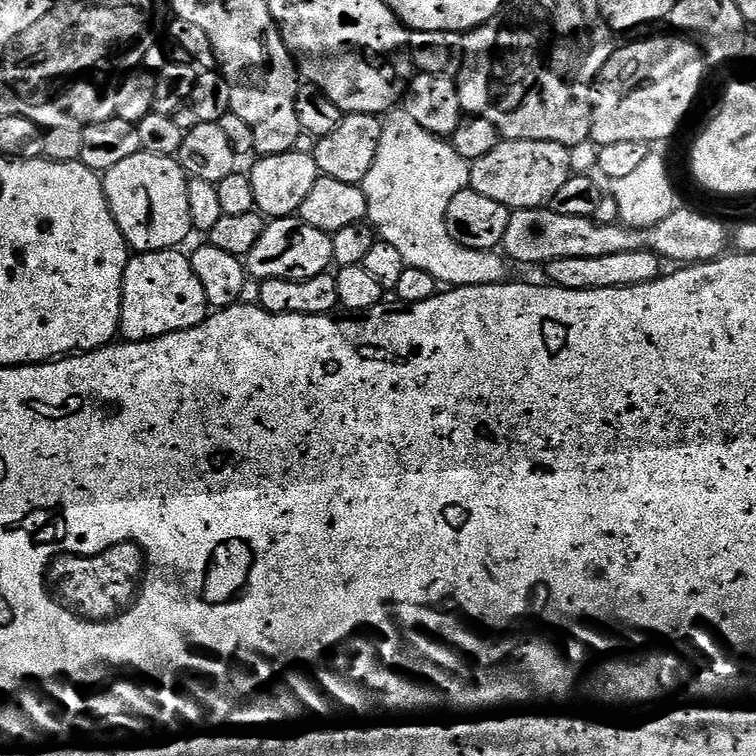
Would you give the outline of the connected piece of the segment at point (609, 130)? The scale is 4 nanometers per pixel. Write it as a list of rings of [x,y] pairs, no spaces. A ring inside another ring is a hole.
[[[676,34],[656,36],[653,40],[628,42],[625,48],[617,47],[590,93],[592,97],[592,135],[594,143],[646,142],[655,145],[655,140],[668,140],[680,128],[684,115],[692,108],[700,83],[704,80],[706,61],[699,48],[687,38]]]

